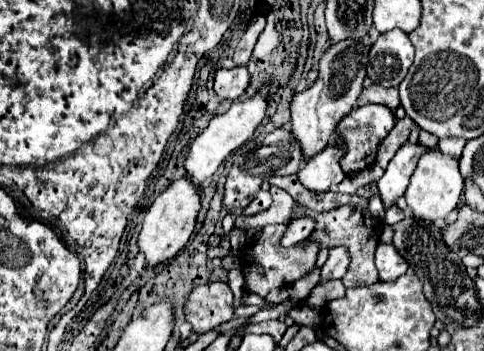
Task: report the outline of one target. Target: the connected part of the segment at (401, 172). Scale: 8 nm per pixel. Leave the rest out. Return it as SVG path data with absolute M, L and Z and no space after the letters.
M405 143L395 153L395 157L389 161L383 177L377 181L377 189L379 189L385 209L393 207L397 203L397 199L403 197L407 183L415 171L415 165L417 165L419 157L423 155L423 151L427 151L427 149L421 147L419 143L415 143L415 145Z

